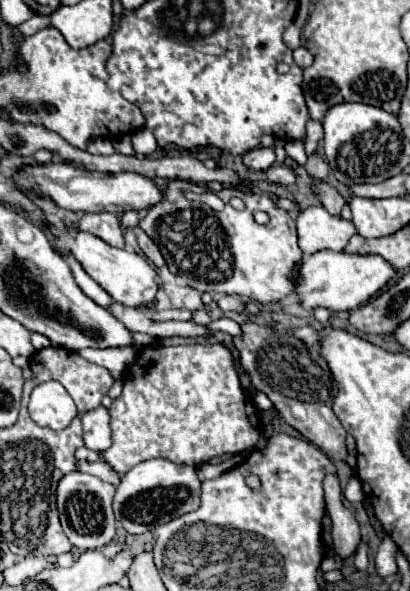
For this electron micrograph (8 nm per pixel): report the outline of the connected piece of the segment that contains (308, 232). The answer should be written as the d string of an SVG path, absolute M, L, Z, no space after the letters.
M312 205L300 211L296 219L298 247L304 255L312 255L322 249L344 251L350 237L356 233L352 221L330 215L322 205Z

